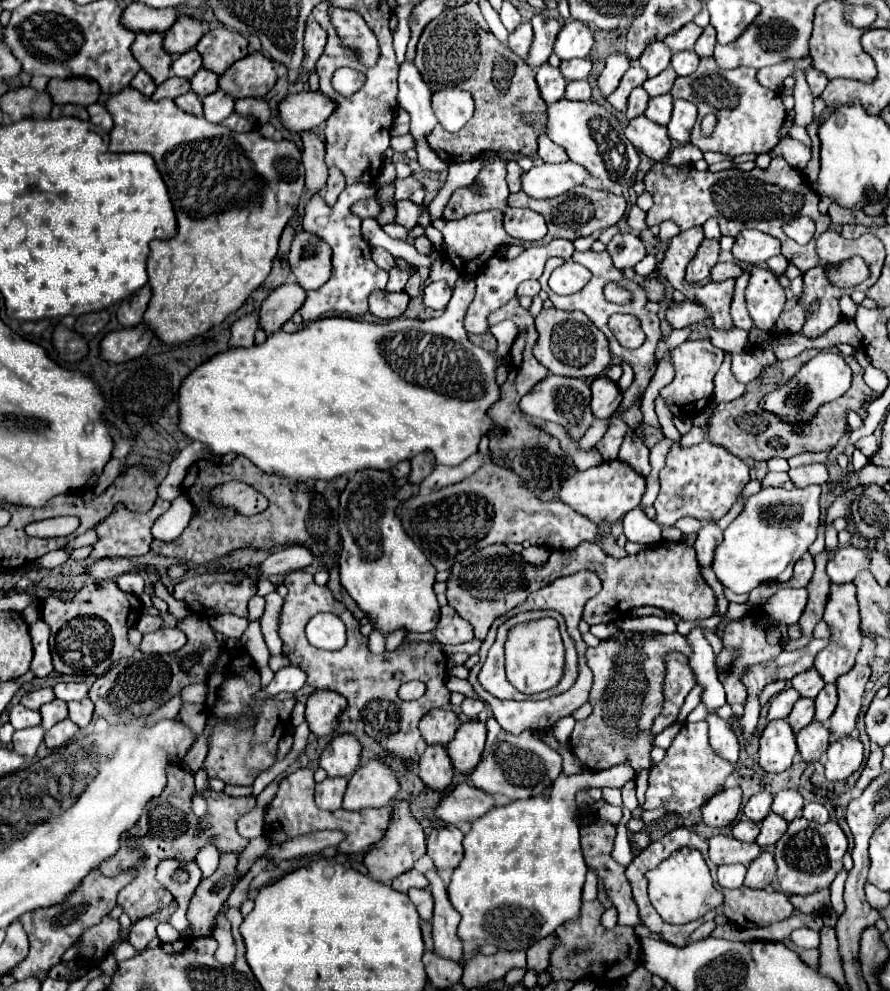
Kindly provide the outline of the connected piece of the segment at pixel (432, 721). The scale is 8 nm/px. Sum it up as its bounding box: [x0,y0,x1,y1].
[420,708,460,746]

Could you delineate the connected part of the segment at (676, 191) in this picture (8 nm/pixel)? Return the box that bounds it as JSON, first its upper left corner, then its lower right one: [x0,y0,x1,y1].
[644,156,830,272]

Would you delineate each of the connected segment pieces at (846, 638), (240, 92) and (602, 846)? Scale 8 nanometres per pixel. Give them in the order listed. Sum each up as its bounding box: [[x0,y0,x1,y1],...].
[[814,584,862,684],[220,52,276,98],[580,820,642,926]]

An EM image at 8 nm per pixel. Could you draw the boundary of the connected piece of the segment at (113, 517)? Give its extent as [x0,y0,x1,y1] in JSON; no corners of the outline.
[92,498,170,560]

